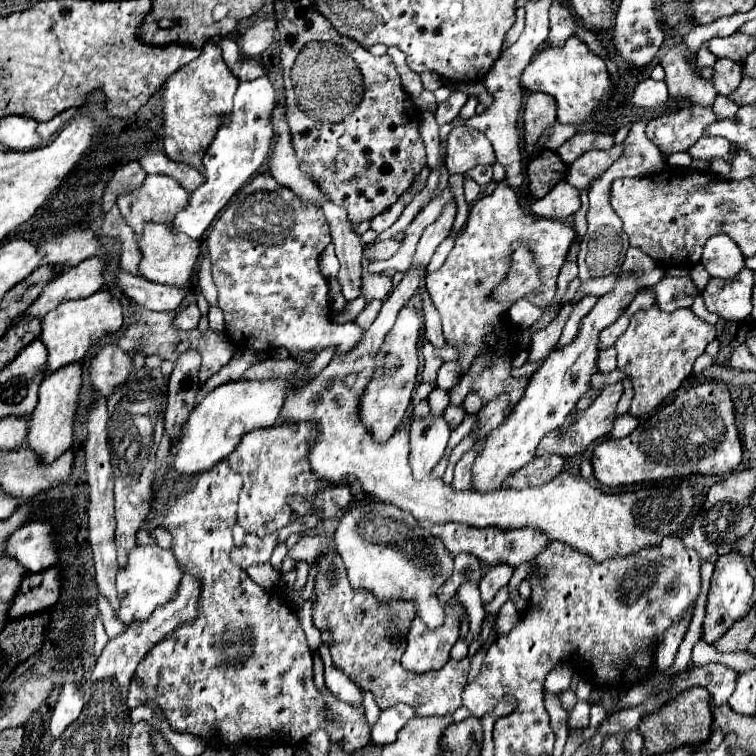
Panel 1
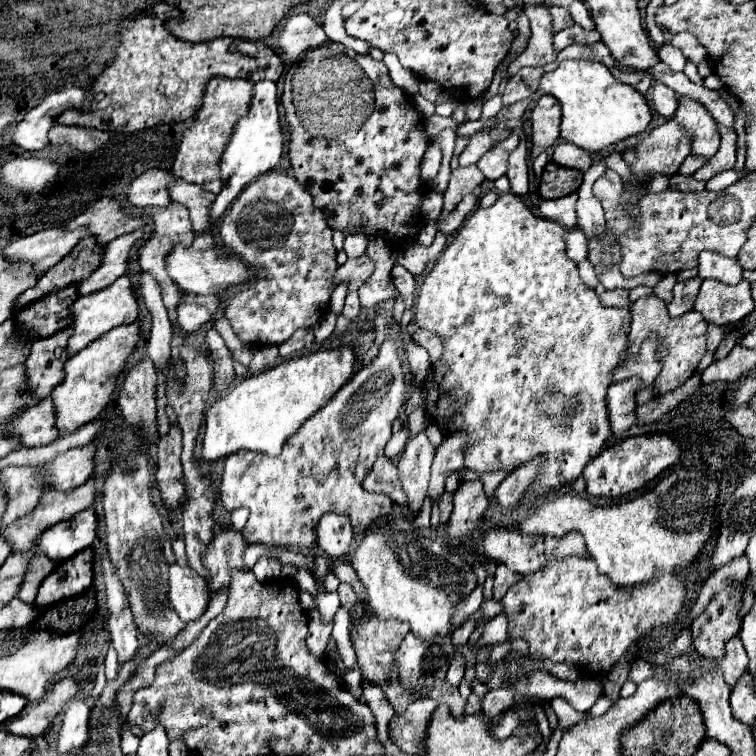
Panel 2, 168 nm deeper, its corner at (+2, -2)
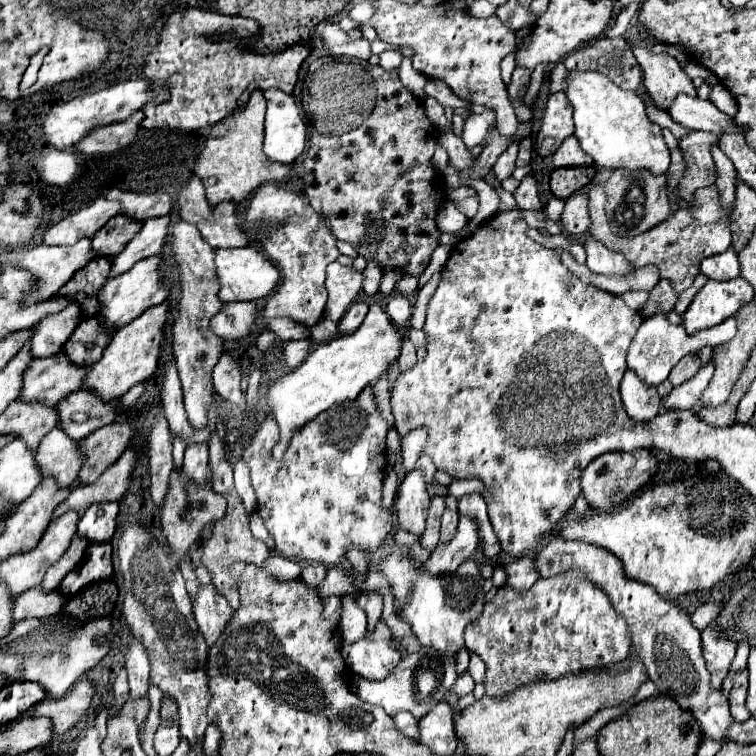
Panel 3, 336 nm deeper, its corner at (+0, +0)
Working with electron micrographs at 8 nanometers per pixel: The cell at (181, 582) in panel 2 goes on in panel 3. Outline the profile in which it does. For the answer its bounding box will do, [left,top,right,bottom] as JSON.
[194,586,234,644]

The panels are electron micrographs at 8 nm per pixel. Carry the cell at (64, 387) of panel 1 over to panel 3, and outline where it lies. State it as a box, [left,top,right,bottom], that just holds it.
[86,302,170,402]

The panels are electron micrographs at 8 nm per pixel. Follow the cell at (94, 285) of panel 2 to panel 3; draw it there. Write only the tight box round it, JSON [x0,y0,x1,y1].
[110,214,172,276]

